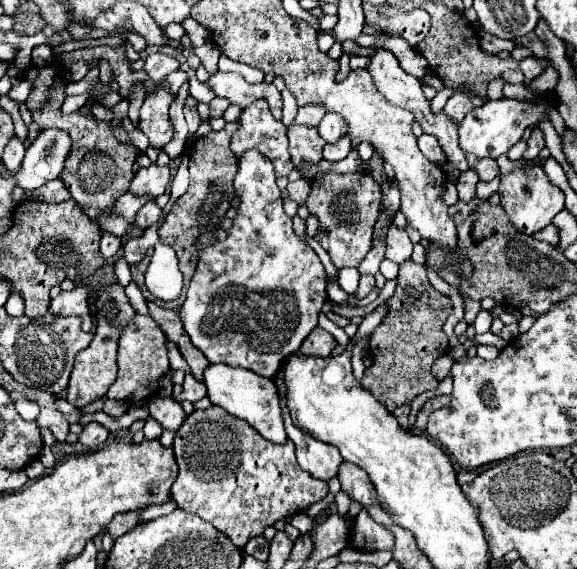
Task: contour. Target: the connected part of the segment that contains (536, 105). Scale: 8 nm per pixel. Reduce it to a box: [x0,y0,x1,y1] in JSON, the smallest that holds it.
[459,91,551,159]

